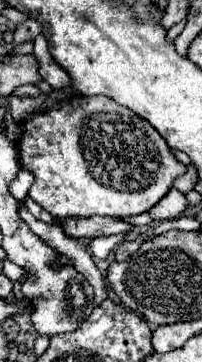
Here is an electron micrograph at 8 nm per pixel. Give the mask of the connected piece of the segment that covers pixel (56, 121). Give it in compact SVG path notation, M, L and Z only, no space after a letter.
M74 96L70 102L64 102L54 110L34 114L24 122L24 136L16 146L20 164L34 174L34 184L28 190L28 196L56 218L138 216L160 202L172 188L174 178L186 170L186 166L172 156L166 140L150 122L108 96Z

